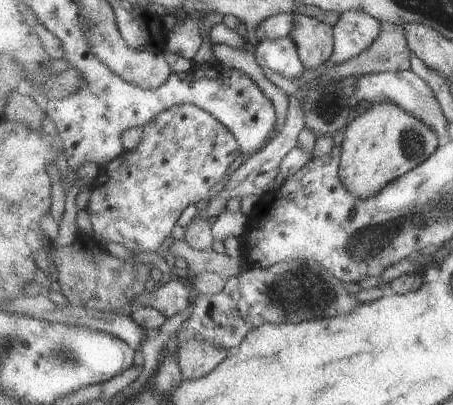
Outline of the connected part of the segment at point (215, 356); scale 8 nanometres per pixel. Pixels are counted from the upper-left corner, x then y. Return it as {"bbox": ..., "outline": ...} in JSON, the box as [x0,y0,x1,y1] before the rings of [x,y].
{"bbox":[179,340,233,380],"outline":[[[185,340],[179,347],[184,380],[197,380],[211,374],[233,353],[229,348],[219,348],[217,344],[203,340]]]}

